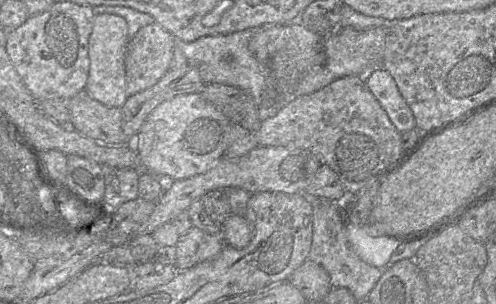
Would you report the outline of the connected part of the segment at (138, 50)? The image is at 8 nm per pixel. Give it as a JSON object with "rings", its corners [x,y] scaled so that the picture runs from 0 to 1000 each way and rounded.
{"rings":[[[315,72],[262,125],[252,188],[258,319],[308,283],[333,247],[351,151],[353,122]]]}

